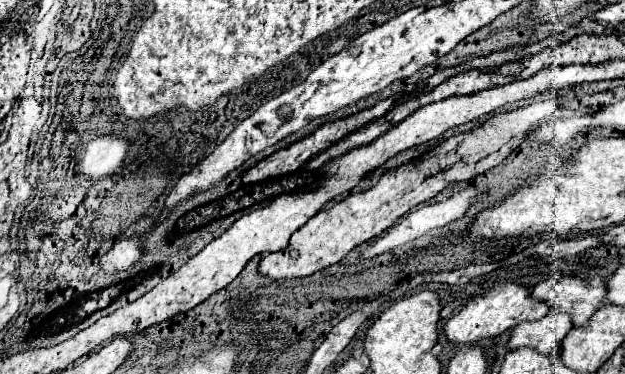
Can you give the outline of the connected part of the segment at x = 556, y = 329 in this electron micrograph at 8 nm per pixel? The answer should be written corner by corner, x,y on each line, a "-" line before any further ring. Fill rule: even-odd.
550,309
546,317
538,321
524,321
512,329
512,337
508,341
510,349
518,347
534,347
540,353
554,353
562,349
562,341
572,329
570,317
558,309

